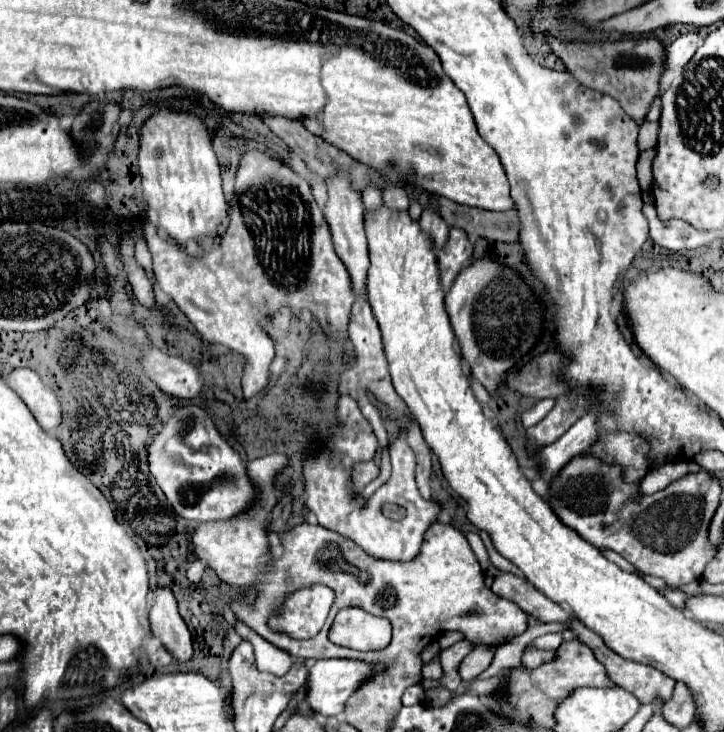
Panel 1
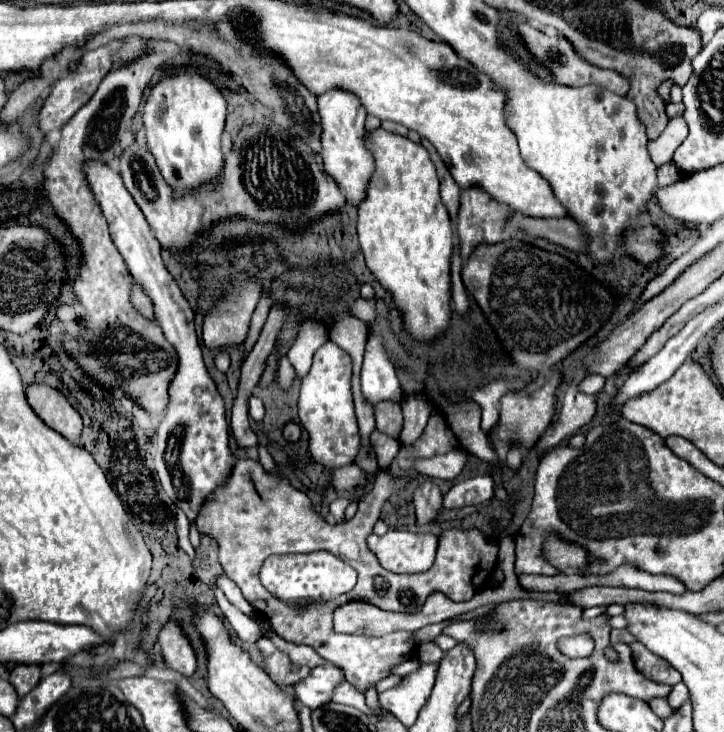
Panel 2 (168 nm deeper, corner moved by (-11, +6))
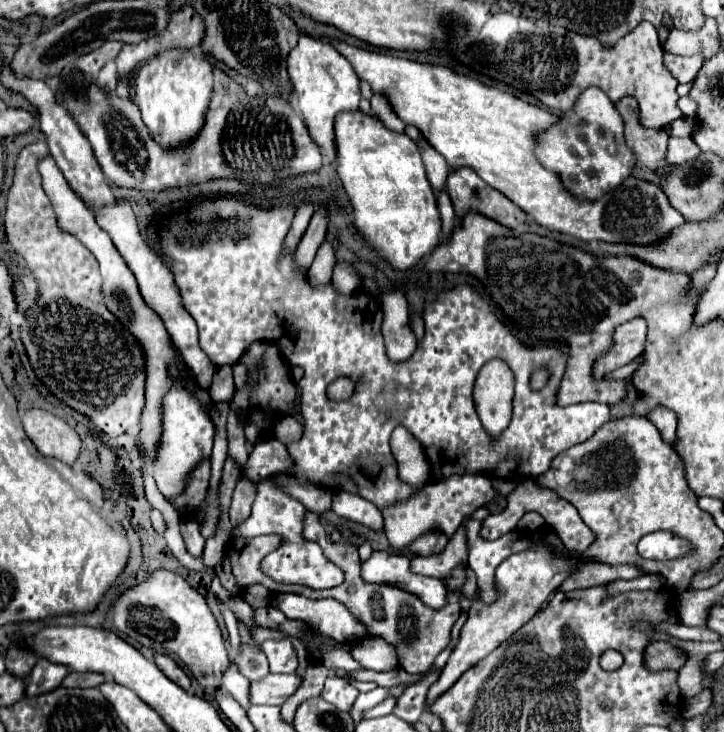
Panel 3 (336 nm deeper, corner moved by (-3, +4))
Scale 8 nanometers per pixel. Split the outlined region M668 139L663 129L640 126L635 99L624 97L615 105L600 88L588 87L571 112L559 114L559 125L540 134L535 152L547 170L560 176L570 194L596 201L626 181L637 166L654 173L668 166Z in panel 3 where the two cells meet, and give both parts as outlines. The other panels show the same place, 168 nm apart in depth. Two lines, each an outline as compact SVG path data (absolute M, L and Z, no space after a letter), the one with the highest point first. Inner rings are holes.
M588 87L578 96L571 112L559 114L559 125L540 134L536 156L547 170L560 176L570 194L596 201L626 181L638 166L636 155L624 141L624 129L623 118L606 93Z
M624 97L617 102L617 110L625 125L624 141L636 155L637 165L656 172L668 166L667 141L669 135L663 129L643 128L639 124L637 101Z

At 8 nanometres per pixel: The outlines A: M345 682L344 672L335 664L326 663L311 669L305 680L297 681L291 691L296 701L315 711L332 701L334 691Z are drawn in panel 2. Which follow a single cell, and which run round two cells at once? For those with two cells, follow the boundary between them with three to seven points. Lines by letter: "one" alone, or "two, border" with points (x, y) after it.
A: one

